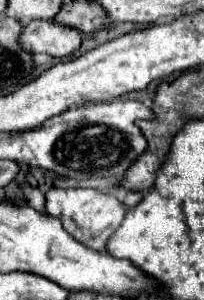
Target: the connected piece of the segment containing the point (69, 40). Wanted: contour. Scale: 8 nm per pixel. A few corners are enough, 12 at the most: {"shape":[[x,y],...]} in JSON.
{"shape":[[36,19],[20,41],[28,51],[66,57],[82,31]]}

